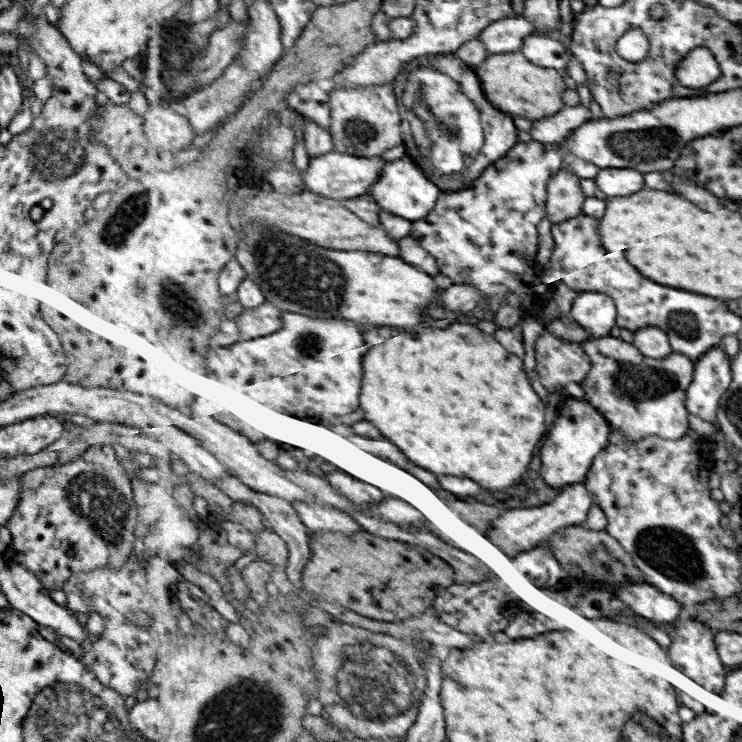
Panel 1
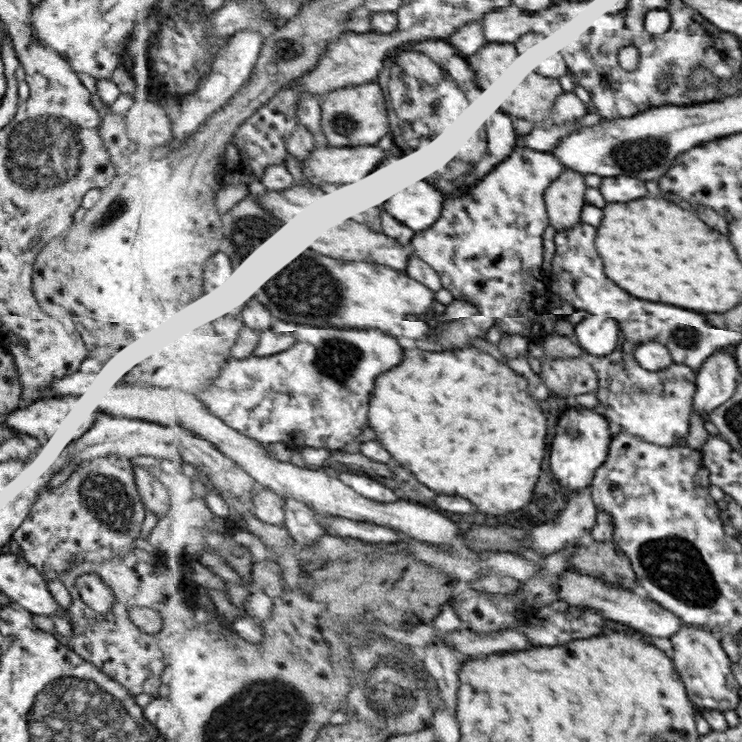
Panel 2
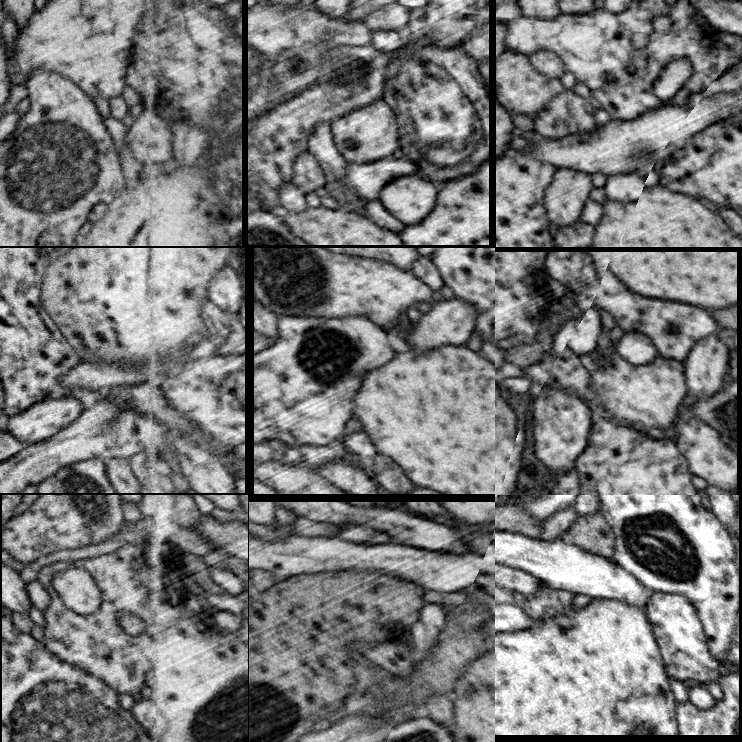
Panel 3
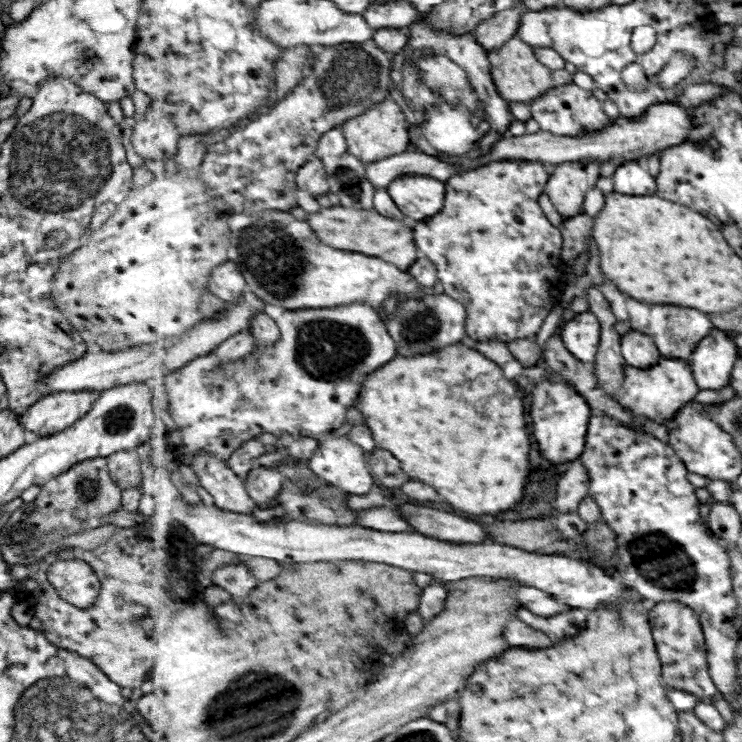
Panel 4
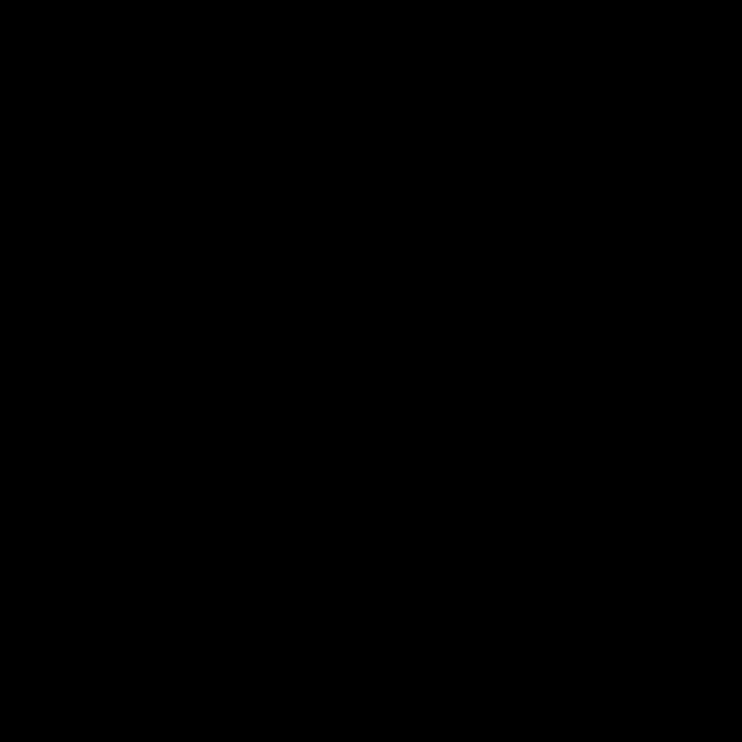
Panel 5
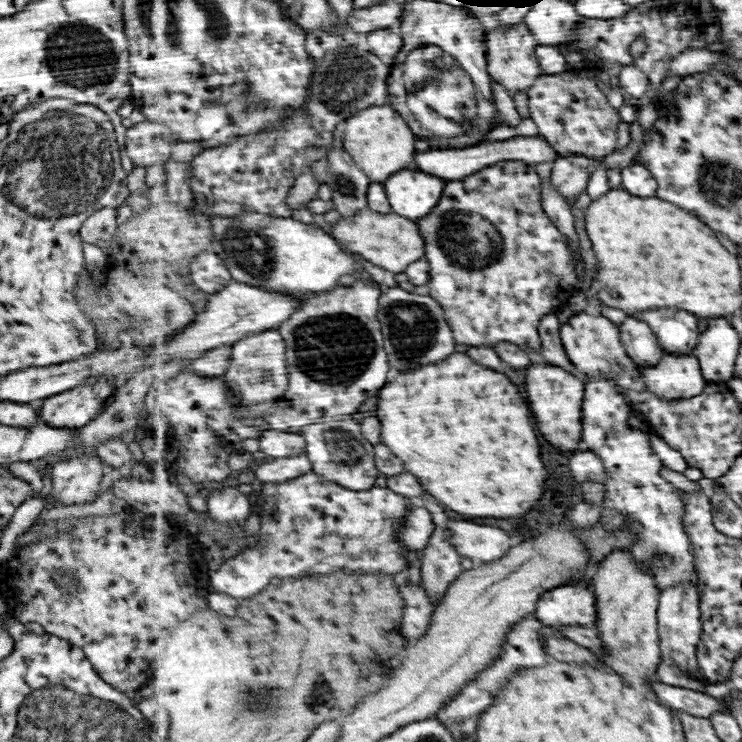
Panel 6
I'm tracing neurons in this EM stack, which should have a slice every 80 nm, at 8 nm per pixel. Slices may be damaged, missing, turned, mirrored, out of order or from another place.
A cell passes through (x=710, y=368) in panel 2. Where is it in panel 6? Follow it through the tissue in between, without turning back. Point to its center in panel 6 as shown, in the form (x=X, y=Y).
(x=718, y=351)

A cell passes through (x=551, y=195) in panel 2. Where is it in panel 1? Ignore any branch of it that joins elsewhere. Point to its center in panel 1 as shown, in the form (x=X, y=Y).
(x=566, y=200)

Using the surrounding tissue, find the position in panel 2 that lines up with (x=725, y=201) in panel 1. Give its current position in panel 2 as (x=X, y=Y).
(x=723, y=209)

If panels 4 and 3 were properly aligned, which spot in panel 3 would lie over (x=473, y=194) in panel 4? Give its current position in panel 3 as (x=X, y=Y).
(x=464, y=198)

